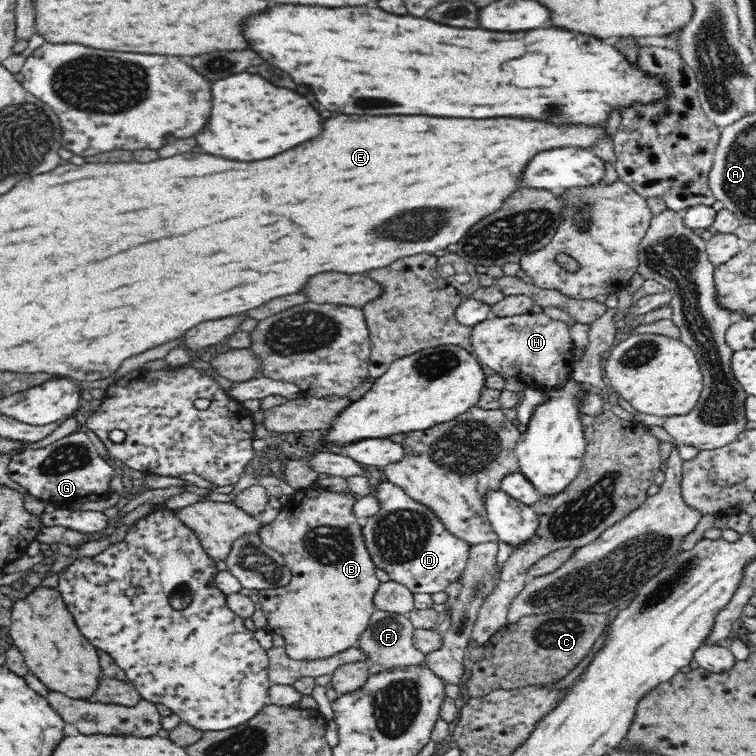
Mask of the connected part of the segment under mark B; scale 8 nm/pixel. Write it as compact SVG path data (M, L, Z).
M316 486L302 487L284 500L273 522L262 525L258 530L262 542L284 557L285 566L292 573L290 583L282 589L258 592L258 601L266 617L265 630L282 636L286 642L284 649L290 658L309 661L332 656L356 647L358 638L368 629L370 617L375 611L374 594L380 582L363 541L362 521L353 515L351 509L355 500L346 493L329 492Z

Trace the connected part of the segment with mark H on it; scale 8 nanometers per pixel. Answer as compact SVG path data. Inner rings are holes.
M522 313L514 316L493 316L471 328L473 354L494 371L515 376L528 387L546 390L570 377L574 344L568 323L544 313Z

